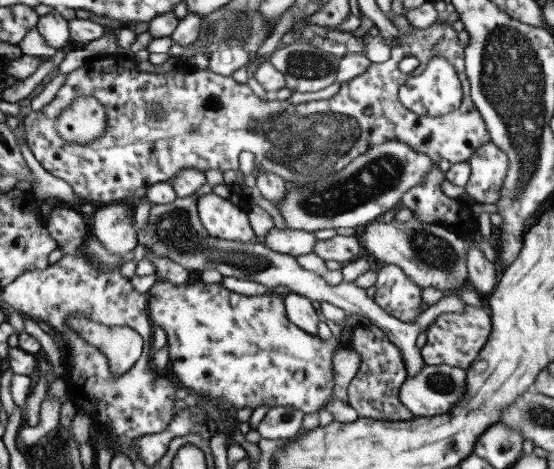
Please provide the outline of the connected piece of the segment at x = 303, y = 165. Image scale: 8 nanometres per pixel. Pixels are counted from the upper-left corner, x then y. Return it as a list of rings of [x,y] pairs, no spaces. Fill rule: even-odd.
[[[438,18],[431,26],[428,26],[427,28],[416,28],[415,33],[412,35],[401,35],[399,37],[399,43],[397,43],[397,45],[391,46],[390,57],[387,62],[371,63],[371,65],[369,65],[369,69],[367,69],[365,73],[348,80],[346,83],[342,83],[340,91],[337,93],[337,95],[331,97],[331,99],[303,102],[300,104],[292,104],[287,99],[279,100],[273,96],[267,100],[261,100],[259,96],[253,93],[247,83],[241,84],[235,81],[232,76],[215,74],[215,72],[211,72],[209,69],[195,69],[192,65],[183,61],[180,61],[179,66],[175,66],[175,70],[153,74],[153,72],[141,72],[141,70],[138,70],[137,64],[135,64],[135,61],[131,56],[124,56],[122,54],[117,56],[101,56],[96,58],[95,61],[83,63],[83,65],[77,68],[77,70],[73,70],[73,72],[69,73],[69,75],[67,75],[67,80],[59,89],[59,91],[57,91],[57,94],[51,102],[49,102],[48,105],[45,105],[43,109],[37,112],[30,112],[23,119],[24,132],[26,132],[26,143],[29,145],[34,157],[39,161],[39,164],[41,164],[41,166],[43,166],[47,172],[53,174],[53,176],[68,182],[69,186],[72,186],[73,192],[77,196],[87,200],[88,202],[91,200],[97,200],[97,202],[106,202],[108,204],[112,204],[113,202],[121,202],[124,199],[129,198],[129,196],[132,196],[135,190],[139,190],[139,188],[143,188],[143,186],[149,187],[159,182],[171,183],[172,180],[175,180],[176,175],[180,174],[184,168],[196,168],[201,172],[207,172],[207,170],[221,170],[223,173],[227,170],[238,171],[239,154],[241,154],[243,150],[253,153],[253,172],[255,174],[263,171],[274,172],[277,176],[284,178],[286,182],[294,182],[294,184],[312,184],[313,182],[321,180],[324,176],[331,176],[333,173],[343,170],[352,160],[355,160],[355,158],[361,156],[364,152],[367,152],[368,148],[377,146],[378,144],[383,144],[386,142],[386,140],[401,140],[405,144],[408,144],[415,152],[422,152],[423,154],[426,154],[433,162],[438,164],[450,165],[458,162],[465,162],[471,158],[472,152],[475,152],[475,150],[477,150],[480,146],[483,146],[483,144],[487,144],[490,141],[490,136],[487,132],[483,117],[475,108],[474,102],[470,97],[470,82],[467,82],[467,75],[465,71],[464,47],[459,44],[458,34],[459,32],[455,31],[453,27],[451,27],[451,23],[444,22],[444,20],[440,20],[440,18]],[[407,56],[415,56],[415,58],[417,58],[419,61],[419,66],[417,66],[417,69],[411,74],[402,74],[399,71],[398,66],[401,60],[403,60],[403,58],[407,58]],[[436,56],[442,56],[445,60],[449,60],[449,63],[451,63],[451,66],[453,66],[453,69],[455,69],[457,72],[459,80],[461,80],[461,84],[463,84],[462,103],[459,105],[459,108],[443,116],[419,116],[418,114],[407,110],[401,104],[401,101],[398,99],[398,90],[401,88],[401,86],[403,86],[403,83],[406,80],[409,80],[409,78],[412,76],[417,76],[420,73],[423,73],[423,70],[427,69],[427,63],[429,63],[429,60],[435,58]],[[80,96],[94,96],[104,106],[104,112],[106,112],[106,115],[108,116],[104,134],[95,137],[92,141],[82,145],[79,143],[68,143],[57,132],[56,129],[56,120],[59,118],[60,111],[68,108],[68,106],[73,104],[74,100]]]

